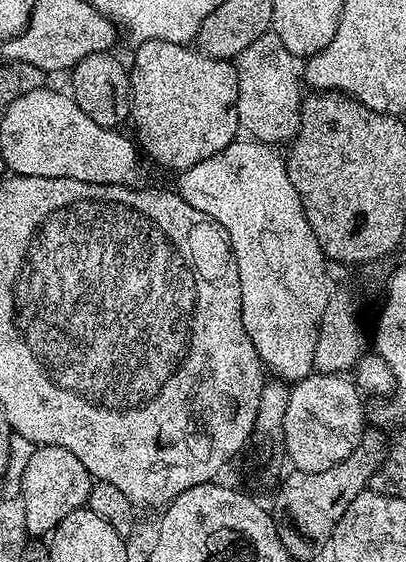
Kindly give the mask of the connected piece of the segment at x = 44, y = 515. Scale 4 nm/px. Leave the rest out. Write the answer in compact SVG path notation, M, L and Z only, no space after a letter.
M61 446L36 447L33 458L29 458L29 466L25 466L17 493L24 506L26 535L43 538L54 532L61 518L86 505L92 483L89 470L85 470L85 466L71 451L61 450Z

